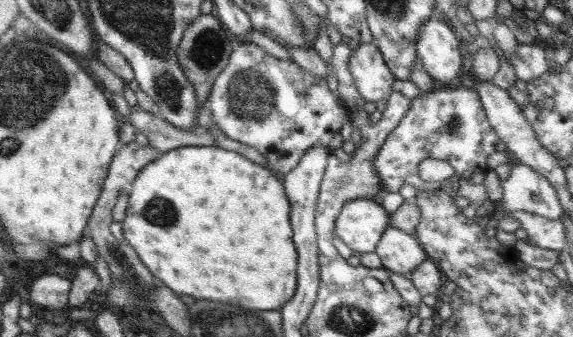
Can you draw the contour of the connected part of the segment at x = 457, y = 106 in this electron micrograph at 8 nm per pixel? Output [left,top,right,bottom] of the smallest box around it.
[373,85,507,193]

